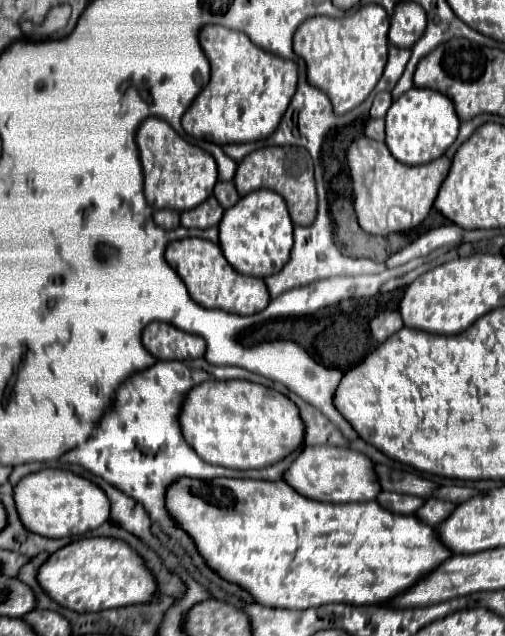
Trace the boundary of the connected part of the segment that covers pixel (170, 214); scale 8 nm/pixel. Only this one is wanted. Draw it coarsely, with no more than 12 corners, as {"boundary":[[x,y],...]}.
{"boundary":[[155,211],[153,219],[163,229],[181,225],[177,211]]}

